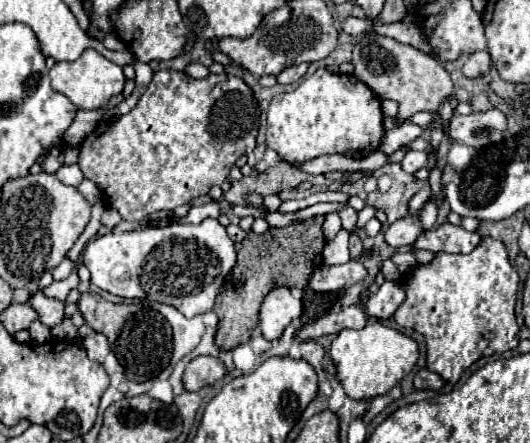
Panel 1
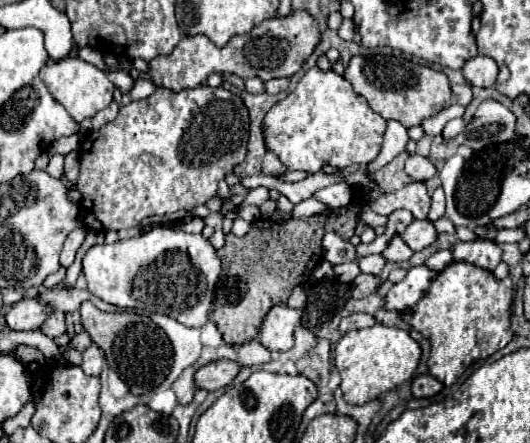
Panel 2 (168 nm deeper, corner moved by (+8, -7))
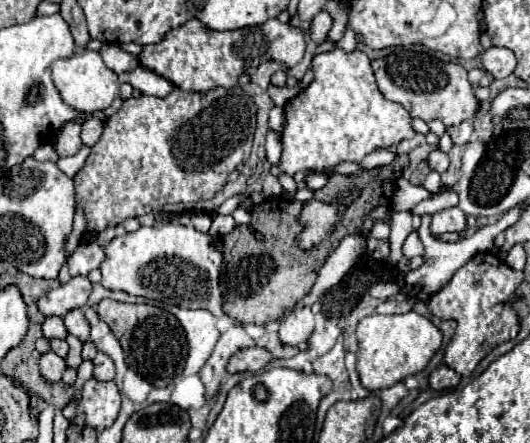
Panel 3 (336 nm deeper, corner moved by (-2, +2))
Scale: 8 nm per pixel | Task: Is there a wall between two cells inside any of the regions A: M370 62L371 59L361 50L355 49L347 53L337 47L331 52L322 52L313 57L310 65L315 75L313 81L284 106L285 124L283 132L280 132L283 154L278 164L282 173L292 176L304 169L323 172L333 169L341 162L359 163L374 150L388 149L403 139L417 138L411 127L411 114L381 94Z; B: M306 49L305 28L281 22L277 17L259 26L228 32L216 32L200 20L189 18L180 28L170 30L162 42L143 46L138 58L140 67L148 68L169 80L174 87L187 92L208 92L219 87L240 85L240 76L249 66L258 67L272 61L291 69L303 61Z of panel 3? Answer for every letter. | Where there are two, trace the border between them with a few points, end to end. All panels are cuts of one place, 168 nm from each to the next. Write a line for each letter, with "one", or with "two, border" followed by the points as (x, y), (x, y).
A: one
B: one

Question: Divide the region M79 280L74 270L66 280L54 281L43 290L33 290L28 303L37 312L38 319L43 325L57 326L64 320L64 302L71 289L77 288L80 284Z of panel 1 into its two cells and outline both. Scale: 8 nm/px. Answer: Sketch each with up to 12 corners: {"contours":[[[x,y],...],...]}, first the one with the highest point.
{"contours":[[[74,270],[69,278],[54,281],[42,292],[52,300],[66,301],[80,284]],[[35,288],[28,303],[45,326],[64,320],[64,301]]]}

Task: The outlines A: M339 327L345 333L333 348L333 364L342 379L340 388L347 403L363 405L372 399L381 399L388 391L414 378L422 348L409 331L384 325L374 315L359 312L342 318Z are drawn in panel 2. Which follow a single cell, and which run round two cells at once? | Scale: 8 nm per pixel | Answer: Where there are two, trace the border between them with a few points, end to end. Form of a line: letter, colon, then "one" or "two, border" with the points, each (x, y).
A: two, border (378, 322), (370, 326), (351, 329), (345, 332)

